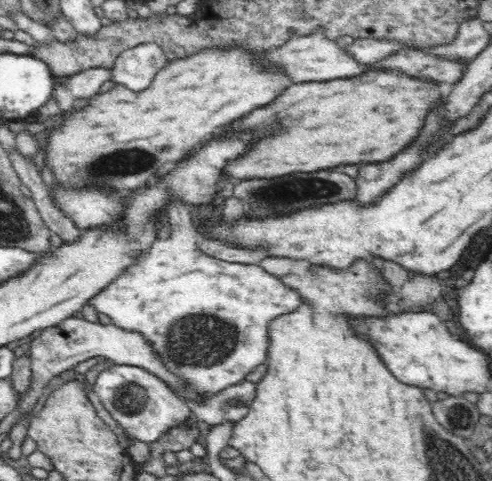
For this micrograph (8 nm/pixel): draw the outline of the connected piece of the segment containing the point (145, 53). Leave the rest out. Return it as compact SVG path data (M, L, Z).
M146 43L124 50L112 68L112 80L138 92L151 83L157 72L167 63L163 50L155 43Z

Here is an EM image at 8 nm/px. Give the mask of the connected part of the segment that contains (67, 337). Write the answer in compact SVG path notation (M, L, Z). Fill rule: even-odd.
M68 318L57 326L42 329L40 335L36 335L31 343L30 359L32 359L32 378L30 386L24 396L19 397L19 414L23 422L34 414L34 408L40 404L44 398L48 386L54 378L61 377L62 372L76 368L78 364L86 362L89 358L95 356L105 356L110 363L114 364L131 364L151 373L156 374L160 380L170 383L180 392L184 393L190 400L207 400L209 397L196 397L192 390L188 389L184 382L180 381L175 373L163 364L163 361L152 350L150 344L139 332L128 332L127 329L121 329L115 325L109 324L103 326L99 323L92 323L80 318Z

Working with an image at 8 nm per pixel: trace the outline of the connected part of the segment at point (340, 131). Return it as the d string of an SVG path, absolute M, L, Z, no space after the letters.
M369 69L360 78L356 76L327 80L326 82L294 84L278 100L274 100L272 104L268 104L264 108L258 108L258 110L252 110L248 116L244 116L240 120L234 120L232 124L228 124L228 128L224 128L224 132L232 132L232 128L236 128L236 132L244 132L244 128L248 128L248 132L260 132L260 140L256 140L256 144L252 144L252 148L248 148L248 152L244 152L244 156L240 156L240 160L232 160L232 164L228 164L228 168L224 168L224 176L242 182L242 180L254 180L254 178L278 178L278 176L286 176L286 174L294 174L294 172L318 172L322 168L334 168L338 164L358 164L358 162L384 162L384 160L390 160L394 154L404 150L406 144L414 140L414 136L418 136L420 128L424 126L424 118L426 118L430 106L436 104L436 100L438 100L438 90L436 90L435 81L422 80L422 82L418 82L418 78L412 80L403 72L398 74L395 69Z

